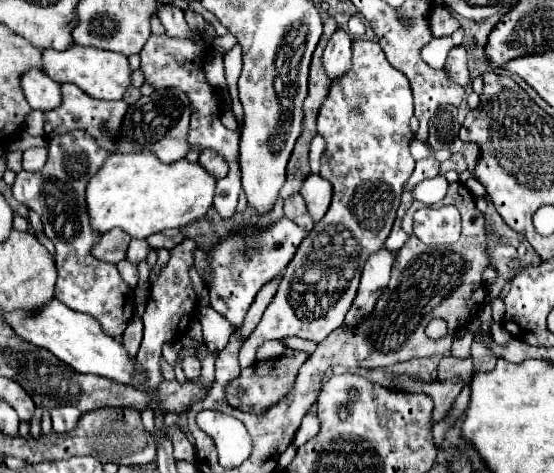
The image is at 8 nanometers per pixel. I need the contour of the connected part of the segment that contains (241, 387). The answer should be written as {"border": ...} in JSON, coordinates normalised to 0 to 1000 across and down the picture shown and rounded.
{"border":[[[529,744],[525,753],[504,753],[504,757],[489,757],[489,761],[475,761],[446,774],[442,782],[435,782],[435,791],[424,803],[417,803],[406,816],[406,846],[428,867],[475,871],[482,858],[489,858],[525,825],[532,795],[554,757],[558,757],[554,744]]]}

